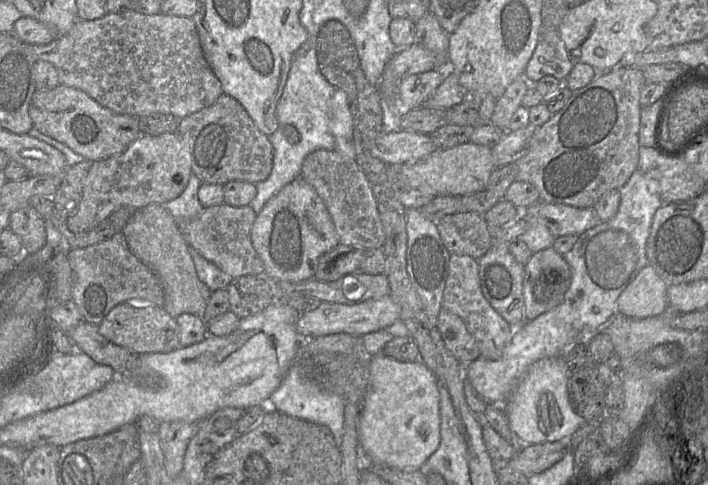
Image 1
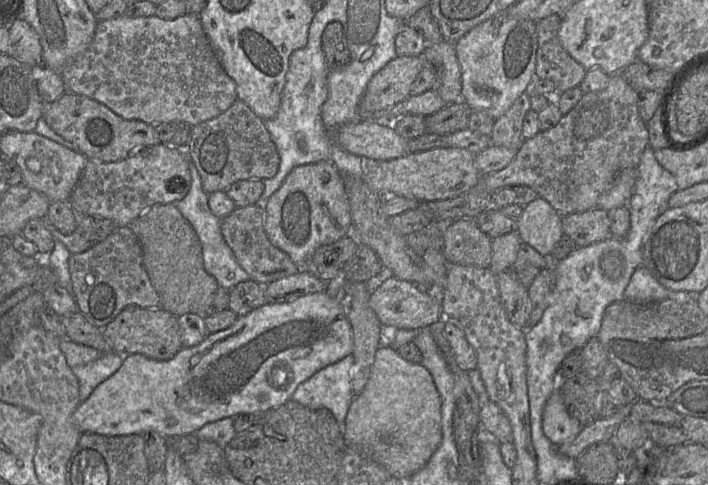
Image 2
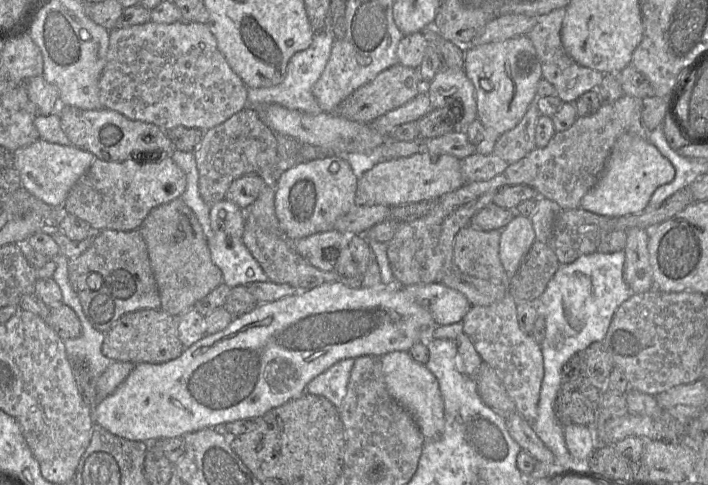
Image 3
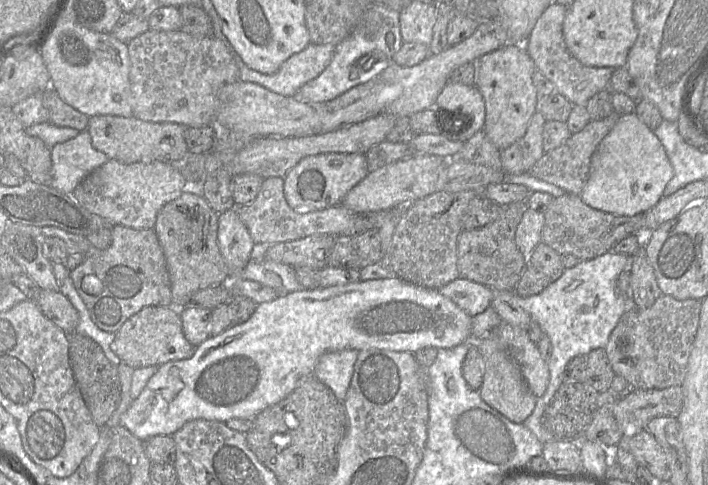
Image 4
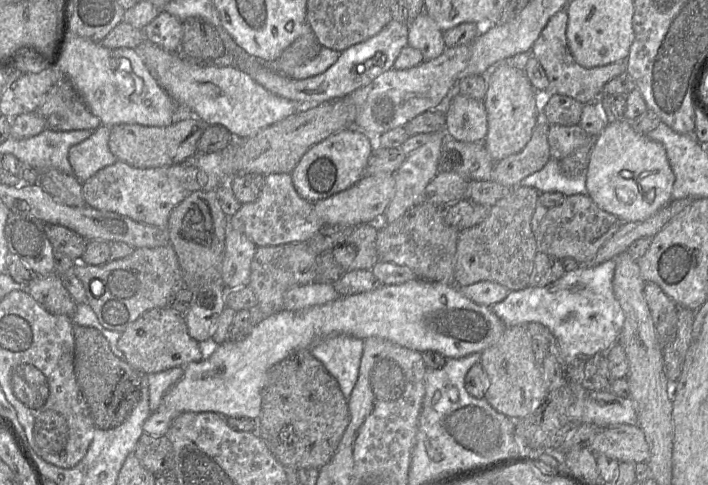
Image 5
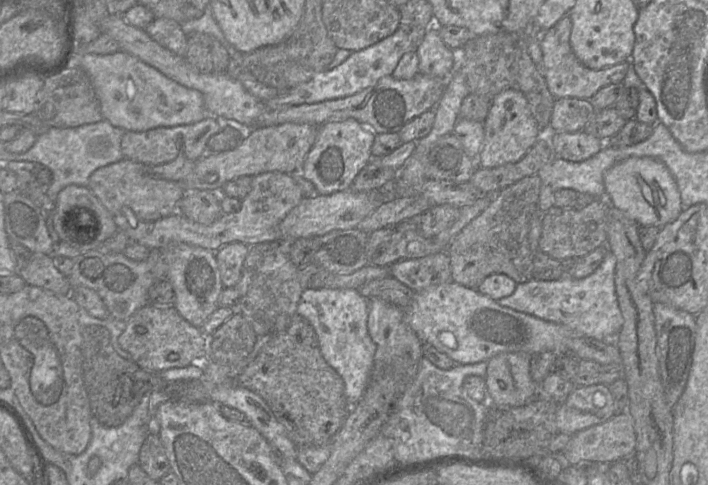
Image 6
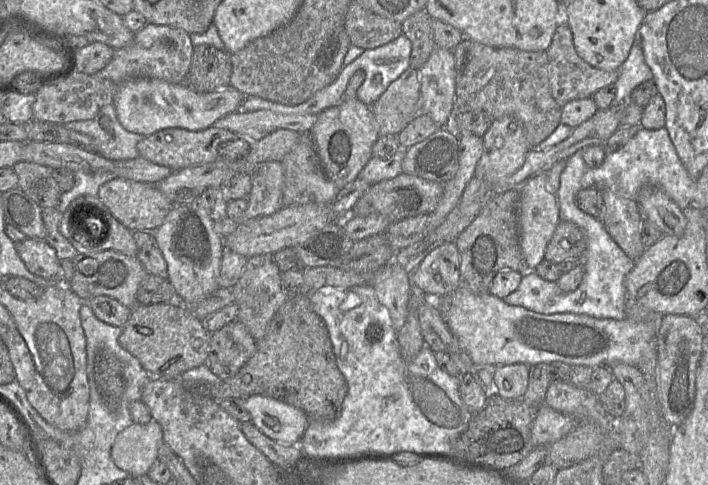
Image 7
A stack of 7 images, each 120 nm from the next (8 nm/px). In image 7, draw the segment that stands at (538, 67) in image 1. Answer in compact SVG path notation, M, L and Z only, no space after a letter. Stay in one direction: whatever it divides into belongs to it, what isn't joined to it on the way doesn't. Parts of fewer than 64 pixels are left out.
M567 22L557 26L546 52L549 61L551 94L560 106L571 100L593 97L596 91L610 84L615 84L618 80L618 70L604 71L595 68L578 55L573 43L572 30Z

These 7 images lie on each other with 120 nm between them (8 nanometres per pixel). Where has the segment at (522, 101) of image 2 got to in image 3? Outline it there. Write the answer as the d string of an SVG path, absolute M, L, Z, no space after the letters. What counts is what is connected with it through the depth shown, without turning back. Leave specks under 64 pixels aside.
M536 94L520 122L496 140L493 153L509 164L522 159L536 148L535 130L541 115L537 107L539 98Z

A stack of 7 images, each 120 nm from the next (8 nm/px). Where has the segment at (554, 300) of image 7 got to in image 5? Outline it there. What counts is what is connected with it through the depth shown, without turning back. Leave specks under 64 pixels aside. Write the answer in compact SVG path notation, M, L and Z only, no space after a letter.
M616 258L597 265L580 265L546 286L527 286L511 291L505 299L490 307L506 326L536 322L547 327L556 340L556 355L564 371L564 367L576 356L591 357L598 353L606 353L619 340L624 324L624 312L613 290L615 268Z

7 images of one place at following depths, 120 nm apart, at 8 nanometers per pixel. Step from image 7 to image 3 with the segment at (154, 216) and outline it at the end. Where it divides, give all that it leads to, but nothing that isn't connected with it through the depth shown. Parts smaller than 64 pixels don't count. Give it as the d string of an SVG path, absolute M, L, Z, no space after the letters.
M156 154L138 158L145 162L137 162L132 158L123 162L108 162L96 158L70 190L64 202L65 210L99 231L138 230L152 209L182 198L187 187L185 173L171 156L160 162L148 161L152 156Z

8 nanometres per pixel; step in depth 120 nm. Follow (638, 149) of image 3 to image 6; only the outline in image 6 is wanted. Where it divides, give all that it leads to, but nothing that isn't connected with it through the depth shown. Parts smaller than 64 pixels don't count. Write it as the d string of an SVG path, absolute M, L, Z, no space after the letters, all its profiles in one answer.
M630 157L608 169L604 174L605 198L640 227L661 228L675 221L683 211L677 183L669 169L652 157Z

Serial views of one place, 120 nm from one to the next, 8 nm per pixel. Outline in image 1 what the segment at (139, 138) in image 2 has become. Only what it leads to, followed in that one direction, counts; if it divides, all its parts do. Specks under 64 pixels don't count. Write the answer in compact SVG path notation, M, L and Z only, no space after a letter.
M63 84L52 89L37 89L31 98L28 113L33 127L87 160L102 160L118 155L142 135L137 117L118 114L100 105L84 91Z

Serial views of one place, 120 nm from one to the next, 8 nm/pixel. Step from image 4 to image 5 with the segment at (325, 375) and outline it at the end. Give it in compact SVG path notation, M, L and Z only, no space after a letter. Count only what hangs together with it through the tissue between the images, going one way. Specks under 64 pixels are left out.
M335 334L316 341L310 350L326 370L337 380L348 401L358 379L364 340Z

